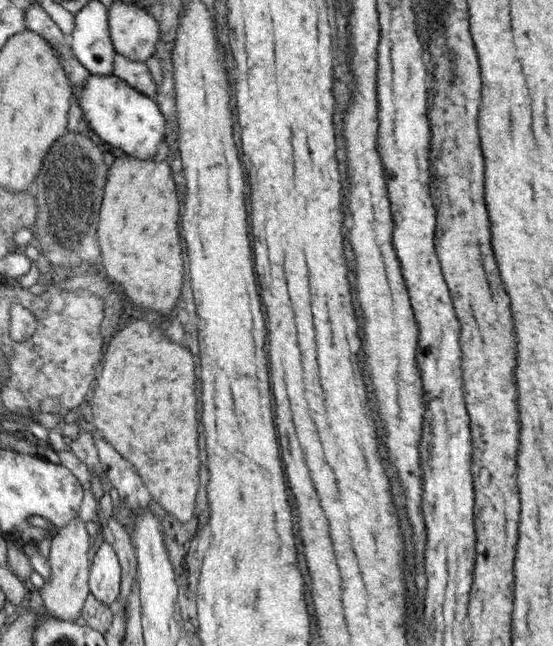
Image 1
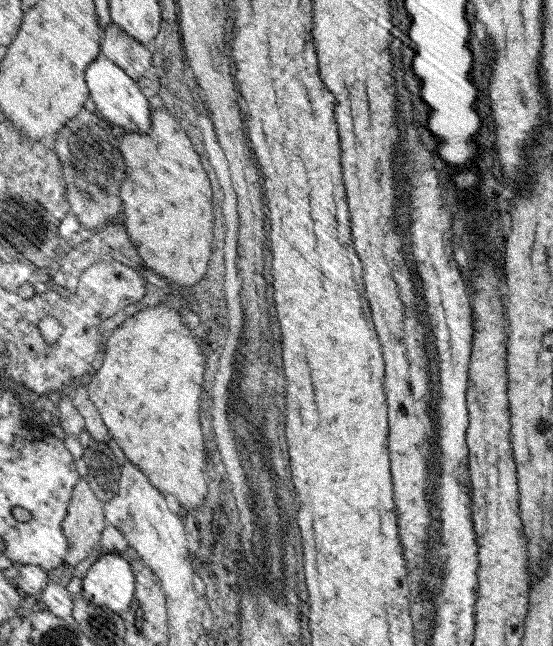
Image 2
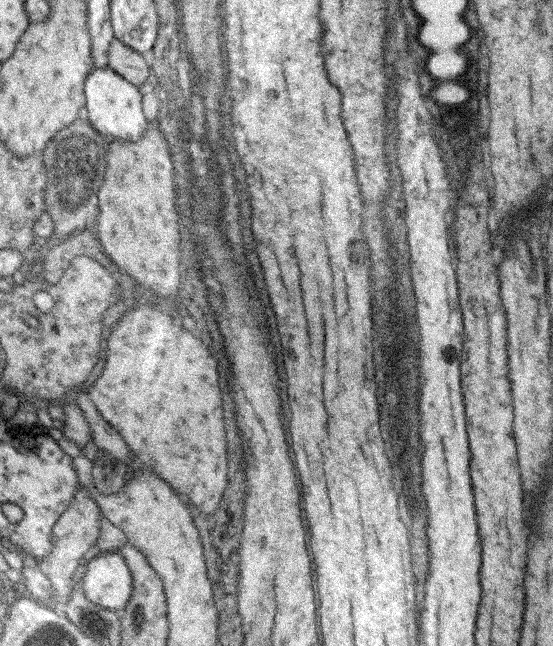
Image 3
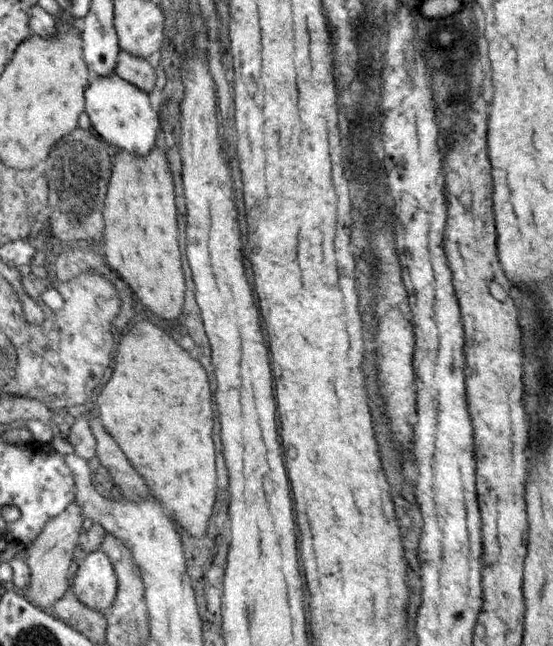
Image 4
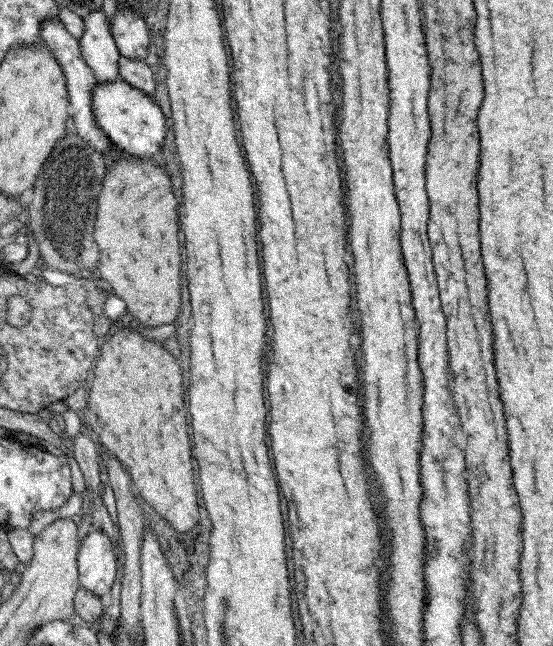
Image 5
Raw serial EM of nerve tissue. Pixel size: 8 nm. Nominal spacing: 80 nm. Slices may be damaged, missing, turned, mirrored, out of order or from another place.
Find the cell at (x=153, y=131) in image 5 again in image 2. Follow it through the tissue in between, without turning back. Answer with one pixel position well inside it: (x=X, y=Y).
(x=115, y=95)

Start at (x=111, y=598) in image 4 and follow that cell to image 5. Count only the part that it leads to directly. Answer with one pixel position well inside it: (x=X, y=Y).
(x=96, y=563)

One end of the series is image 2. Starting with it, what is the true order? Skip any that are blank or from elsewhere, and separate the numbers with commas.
2, 3, 4, 1, 5

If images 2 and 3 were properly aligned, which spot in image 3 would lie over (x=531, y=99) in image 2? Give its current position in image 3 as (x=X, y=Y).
(x=532, y=98)

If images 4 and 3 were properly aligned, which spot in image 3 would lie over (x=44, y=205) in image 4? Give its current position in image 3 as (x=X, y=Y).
(x=36, y=206)

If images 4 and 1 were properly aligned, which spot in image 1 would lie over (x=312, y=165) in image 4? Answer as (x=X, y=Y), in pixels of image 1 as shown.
(x=310, y=158)

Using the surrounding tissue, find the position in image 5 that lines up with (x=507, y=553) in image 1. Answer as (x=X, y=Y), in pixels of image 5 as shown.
(x=514, y=555)

